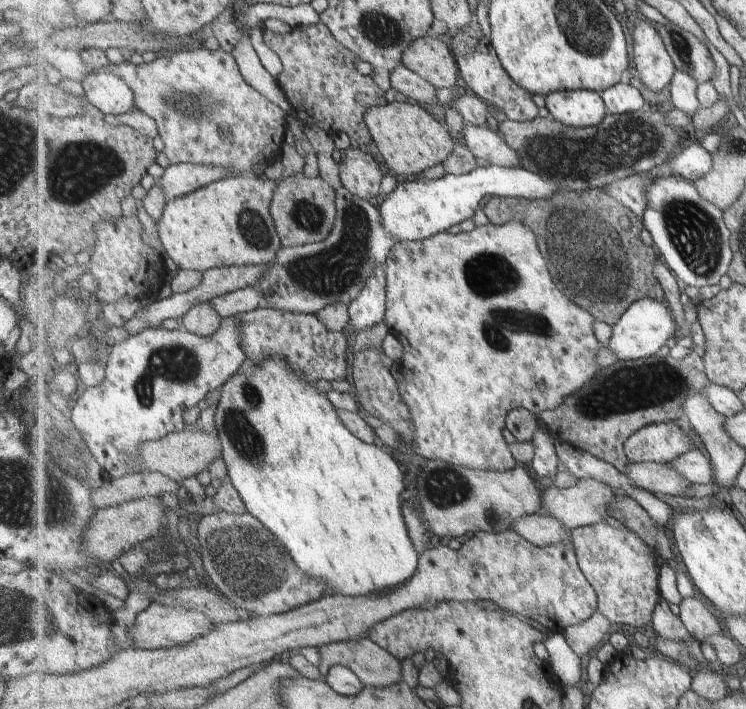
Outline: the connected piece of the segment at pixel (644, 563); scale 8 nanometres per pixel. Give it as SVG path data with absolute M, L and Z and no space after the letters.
M599 523L572 530L573 546L583 574L598 592L598 610L616 625L627 625L632 630L651 622L651 614L659 602L659 567L649 547L627 527L615 528Z

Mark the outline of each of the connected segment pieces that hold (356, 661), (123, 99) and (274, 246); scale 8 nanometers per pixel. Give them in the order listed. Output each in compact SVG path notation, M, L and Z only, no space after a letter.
M367 638L329 643L321 645L318 650L323 659L321 668L325 674L328 674L332 666L343 665L351 668L367 687L389 688L403 680L403 660L397 658L390 650L381 648L379 644L375 644Z
M110 69L87 73L83 84L88 102L104 114L125 114L135 107L134 90Z
M231 177L167 200L156 224L164 250L179 269L201 273L219 267L261 266L275 261L283 246L270 206L279 182Z

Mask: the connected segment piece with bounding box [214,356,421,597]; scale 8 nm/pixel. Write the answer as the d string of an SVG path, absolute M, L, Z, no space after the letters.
M267 357L263 361L253 361L251 370L243 374L235 373L229 381L221 388L221 396L217 404L215 433L221 439L224 453L222 454L226 462L229 474L229 481L239 492L240 498L244 502L247 512L258 518L273 534L287 546L295 562L303 566L303 570L314 579L327 583L332 594L343 594L358 597L359 595L369 596L371 593L386 593L404 582L414 577L415 571L421 564L421 558L416 551L412 541L410 531L406 525L403 514L401 492L405 490L407 482L406 466L402 463L395 452L387 452L383 446L372 445L360 439L340 417L339 411L326 393L319 392L315 383L306 381L300 377L283 357Z

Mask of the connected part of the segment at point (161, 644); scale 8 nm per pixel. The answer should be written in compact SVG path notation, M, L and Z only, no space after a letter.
M153 603L147 610L139 613L135 624L127 630L129 640L133 640L133 647L139 649L168 649L179 645L186 645L194 639L211 632L215 628L213 622L205 618L199 611L171 606L166 604Z

